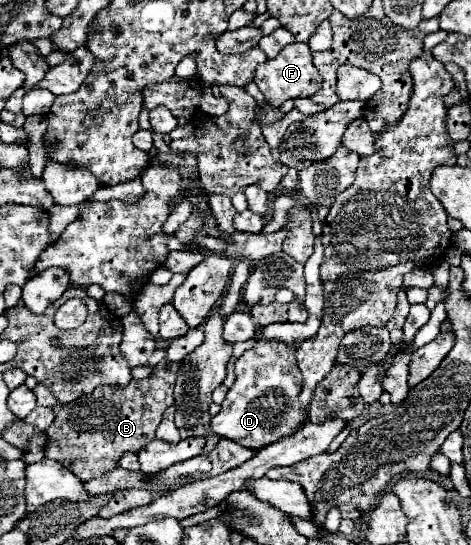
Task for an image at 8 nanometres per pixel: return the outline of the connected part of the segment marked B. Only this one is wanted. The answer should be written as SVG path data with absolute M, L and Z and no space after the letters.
M162 359L150 377L142 381L132 379L124 387L100 385L90 395L84 395L72 403L56 403L52 407L56 419L46 429L48 445L44 455L48 459L60 461L80 481L88 481L112 471L118 467L122 453L140 451L156 437L156 427L160 425L162 413L174 403L172 389L178 367L180 363Z

